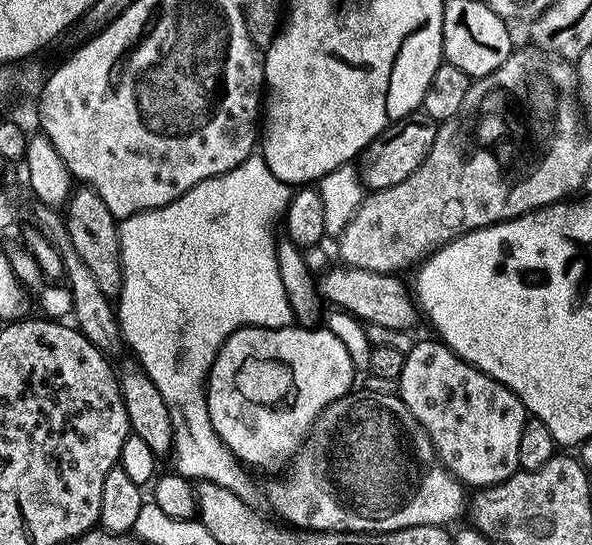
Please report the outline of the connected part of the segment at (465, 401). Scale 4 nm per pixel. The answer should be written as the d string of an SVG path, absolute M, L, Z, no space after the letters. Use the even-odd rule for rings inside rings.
M430 338L406 348L404 367L397 380L399 398L425 429L444 467L460 483L468 488L478 489L505 481L520 470L517 449L521 446L521 429L529 418L527 408L504 383L498 383L472 363L467 363L461 356L454 355L438 338Z

